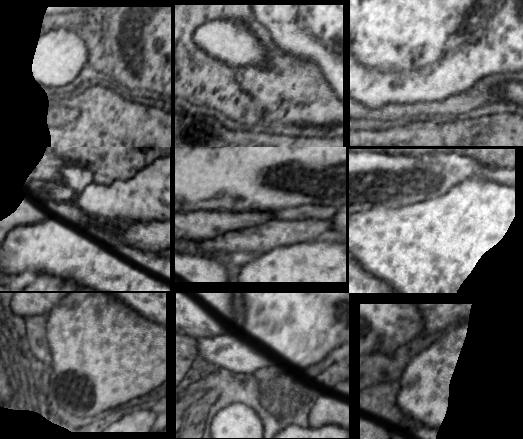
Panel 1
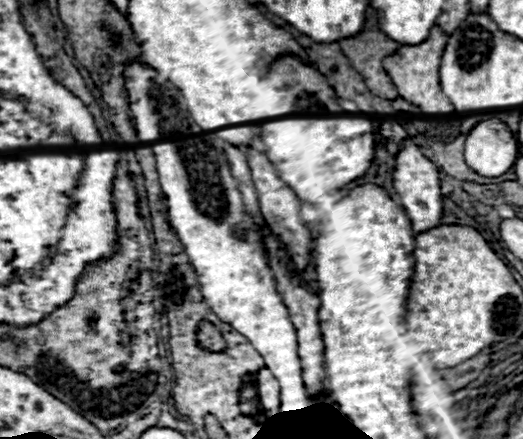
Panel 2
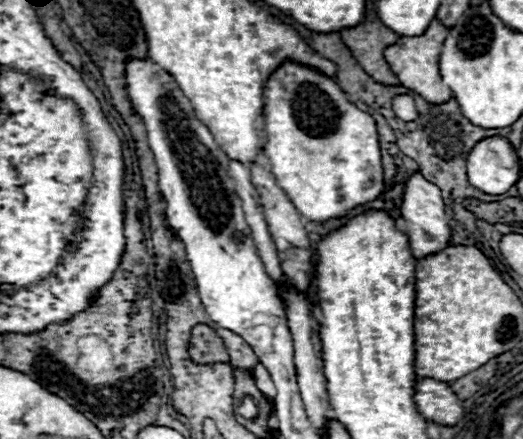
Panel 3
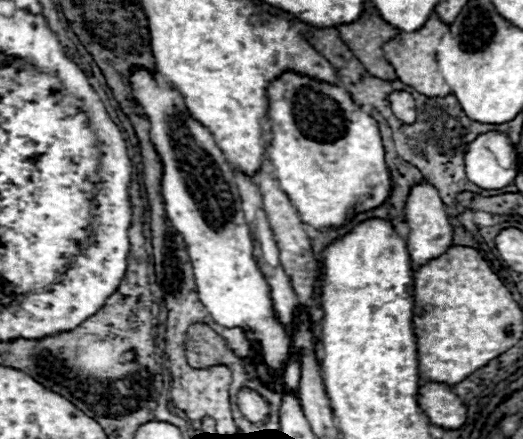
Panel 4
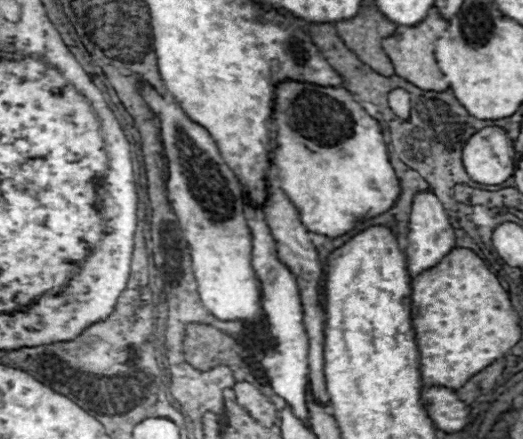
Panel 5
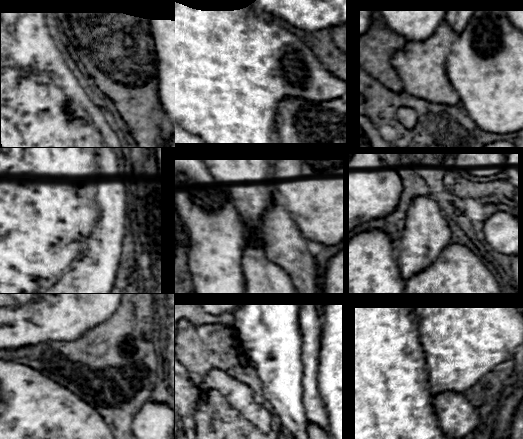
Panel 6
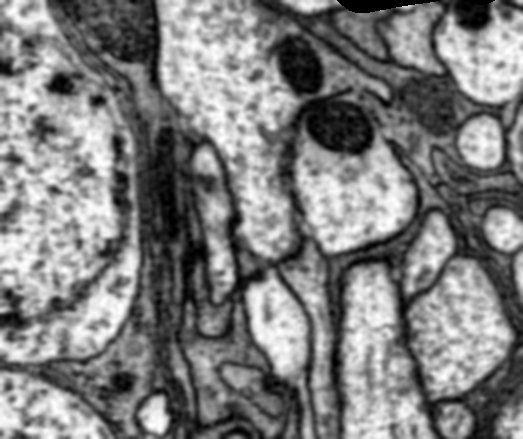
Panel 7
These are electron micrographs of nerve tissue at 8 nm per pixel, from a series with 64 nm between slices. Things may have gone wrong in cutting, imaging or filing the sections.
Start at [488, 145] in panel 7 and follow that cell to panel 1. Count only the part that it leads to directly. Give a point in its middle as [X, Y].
[237, 432]

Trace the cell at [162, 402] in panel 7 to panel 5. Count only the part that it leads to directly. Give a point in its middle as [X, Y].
[157, 438]

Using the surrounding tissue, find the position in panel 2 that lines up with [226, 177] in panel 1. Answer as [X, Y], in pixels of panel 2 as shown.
[220, 249]

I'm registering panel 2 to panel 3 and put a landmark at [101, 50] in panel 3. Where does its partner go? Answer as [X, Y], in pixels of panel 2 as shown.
[105, 68]

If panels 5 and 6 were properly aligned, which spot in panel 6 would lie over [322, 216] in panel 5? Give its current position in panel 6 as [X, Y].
[315, 218]

